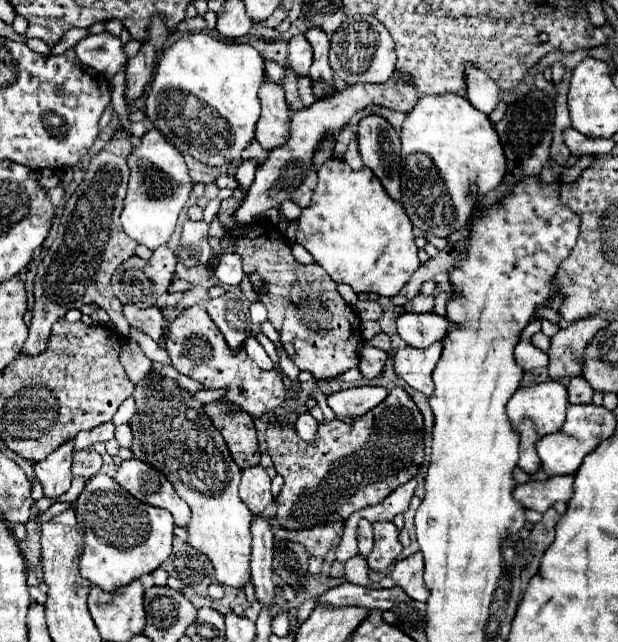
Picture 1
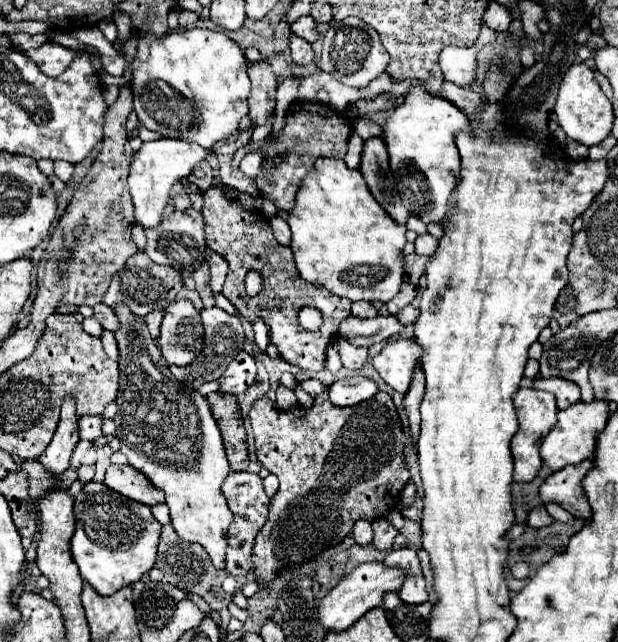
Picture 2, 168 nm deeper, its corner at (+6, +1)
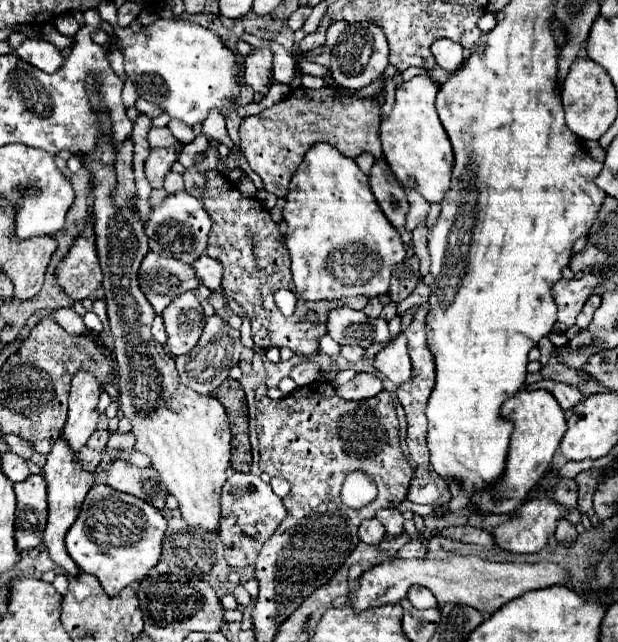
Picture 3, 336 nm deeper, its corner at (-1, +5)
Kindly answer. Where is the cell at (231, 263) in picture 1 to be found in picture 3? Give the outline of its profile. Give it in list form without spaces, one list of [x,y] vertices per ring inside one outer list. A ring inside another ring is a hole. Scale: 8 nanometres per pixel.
[[[202,255],[192,263],[192,269],[196,271],[196,277],[200,279],[200,283],[204,283],[210,291],[220,291],[220,281],[222,281],[220,261],[214,261],[208,255]]]

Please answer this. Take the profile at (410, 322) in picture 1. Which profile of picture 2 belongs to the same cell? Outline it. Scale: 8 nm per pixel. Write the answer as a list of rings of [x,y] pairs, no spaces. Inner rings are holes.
[[[377,315],[373,319],[349,317],[341,323],[341,337],[357,347],[371,347],[393,335],[399,335],[405,325],[395,315]]]

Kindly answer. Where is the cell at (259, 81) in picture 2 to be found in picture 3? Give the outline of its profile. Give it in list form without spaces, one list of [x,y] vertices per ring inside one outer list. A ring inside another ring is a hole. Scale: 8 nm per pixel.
[[[270,47],[254,49],[244,59],[244,75],[246,75],[246,85],[266,95],[272,85],[272,49]]]

